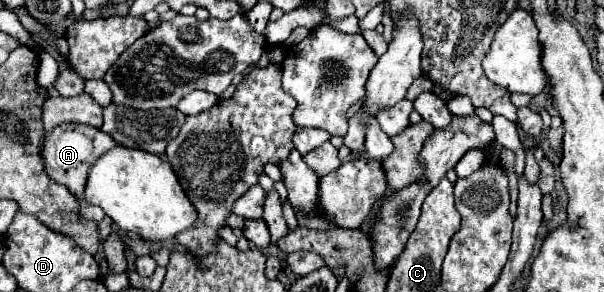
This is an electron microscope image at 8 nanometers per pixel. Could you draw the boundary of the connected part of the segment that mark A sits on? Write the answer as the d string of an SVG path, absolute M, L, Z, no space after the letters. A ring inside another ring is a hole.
M64 123L64 125L56 127L52 133L46 133L44 153L42 153L46 171L54 181L58 181L60 185L66 185L78 197L80 215L86 219L102 221L102 217L104 217L102 207L94 207L94 205L84 201L84 187L86 187L86 175L88 175L90 167L96 163L98 157L102 157L106 151L110 151L110 147L116 147L116 141L110 139L110 135L106 135L100 129L94 129L90 125Z

